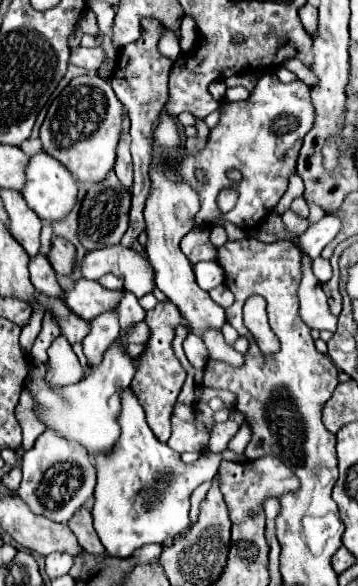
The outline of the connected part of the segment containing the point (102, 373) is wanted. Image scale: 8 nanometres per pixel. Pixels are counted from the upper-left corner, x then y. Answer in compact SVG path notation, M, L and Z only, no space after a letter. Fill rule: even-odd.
M114 342L104 352L102 362L92 368L92 372L82 382L72 386L52 386L44 378L44 366L32 364L26 378L26 388L34 398L34 414L46 428L52 428L64 438L80 444L88 452L88 456L98 456L112 452L116 440L120 438L118 416L122 408L122 392L130 386L134 372L134 358L124 352L120 342Z

